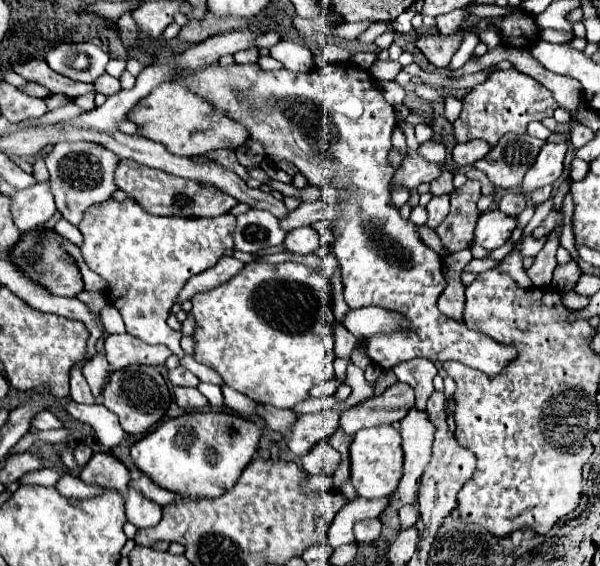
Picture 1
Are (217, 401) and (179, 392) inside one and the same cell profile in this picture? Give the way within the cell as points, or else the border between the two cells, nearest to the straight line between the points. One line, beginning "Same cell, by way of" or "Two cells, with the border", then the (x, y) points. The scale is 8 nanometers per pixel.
Two cells, with the border (197, 388), (207, 398), (207, 401), (209, 401), (210, 405)

